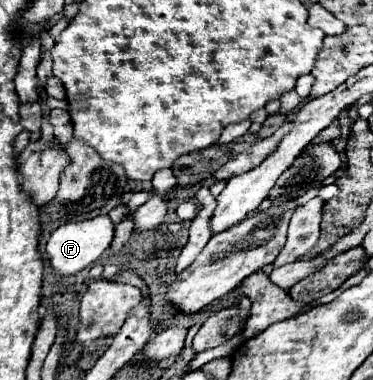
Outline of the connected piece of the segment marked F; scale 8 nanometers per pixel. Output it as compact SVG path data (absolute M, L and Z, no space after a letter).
M97 216L93 220L59 226L55 232L51 232L45 252L49 256L53 270L59 276L71 276L71 274L77 274L83 268L95 264L99 260L99 256L109 248L111 240L113 240L113 224L111 224L109 216Z

